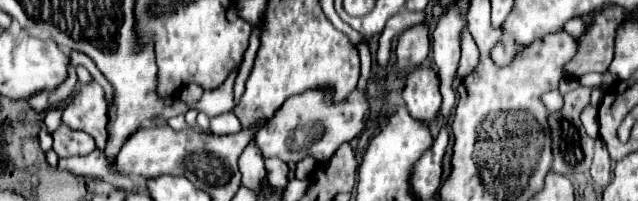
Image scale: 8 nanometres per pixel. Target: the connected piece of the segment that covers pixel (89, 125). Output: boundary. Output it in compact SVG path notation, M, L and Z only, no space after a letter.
M96 82L80 86L78 94L68 100L62 122L66 122L70 128L88 132L90 136L94 136L96 146L104 150L108 140L108 104L104 100L102 86L98 86Z

